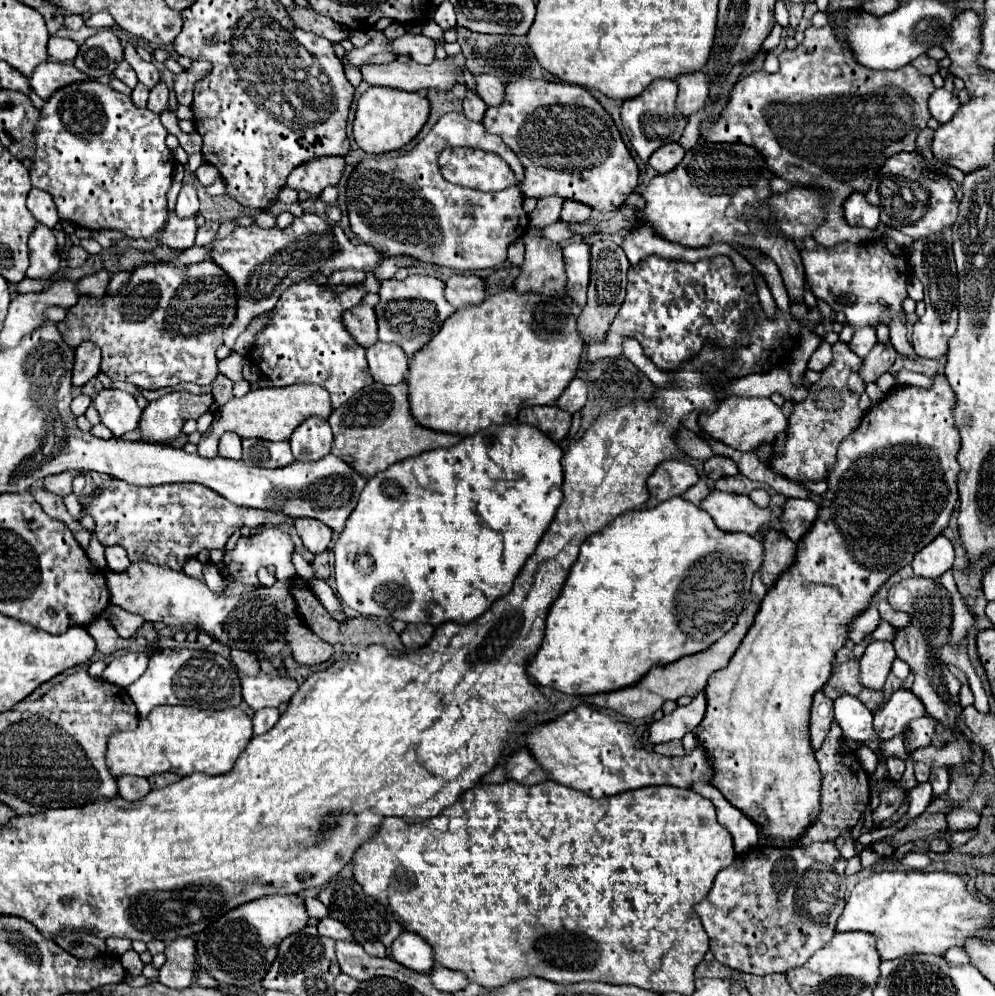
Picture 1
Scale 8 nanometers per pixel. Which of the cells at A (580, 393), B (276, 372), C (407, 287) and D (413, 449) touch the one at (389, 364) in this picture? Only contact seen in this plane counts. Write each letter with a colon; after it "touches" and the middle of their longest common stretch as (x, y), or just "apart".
A: apart
B: touches (368, 366)
C: touches (396, 343)
D: touches (388, 384)

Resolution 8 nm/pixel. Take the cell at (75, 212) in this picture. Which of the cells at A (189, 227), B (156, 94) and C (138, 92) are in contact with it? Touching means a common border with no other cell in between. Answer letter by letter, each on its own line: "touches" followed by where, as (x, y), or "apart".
A: touches (167, 210)
B: touches (152, 111)
C: touches (133, 104)

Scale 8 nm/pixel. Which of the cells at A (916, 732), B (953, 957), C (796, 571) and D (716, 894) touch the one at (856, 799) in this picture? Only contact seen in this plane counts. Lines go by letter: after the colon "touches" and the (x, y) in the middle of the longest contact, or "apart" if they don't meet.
A: apart
B: apart
C: touches (820, 797)
D: touches (816, 841)

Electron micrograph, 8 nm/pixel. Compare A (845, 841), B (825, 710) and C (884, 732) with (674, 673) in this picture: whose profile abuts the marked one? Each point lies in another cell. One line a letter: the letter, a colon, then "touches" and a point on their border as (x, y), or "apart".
A: apart
B: apart
C: apart

